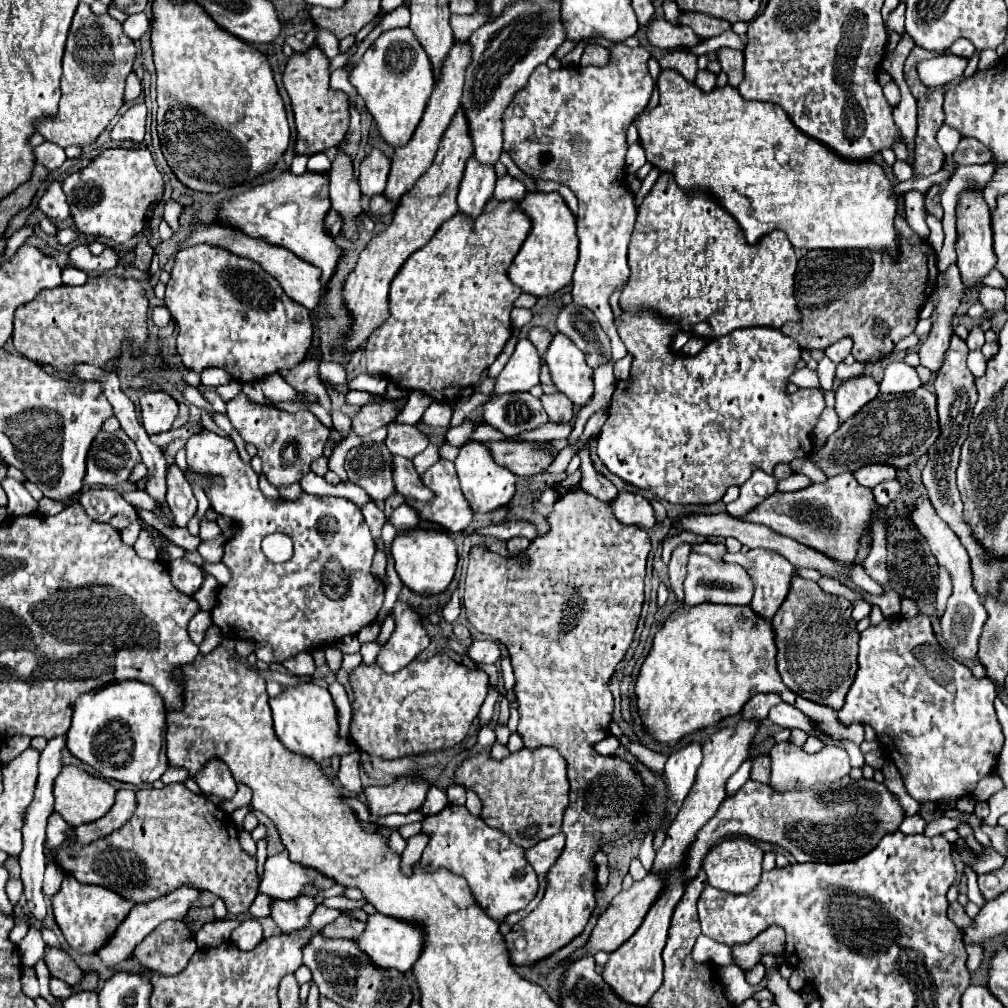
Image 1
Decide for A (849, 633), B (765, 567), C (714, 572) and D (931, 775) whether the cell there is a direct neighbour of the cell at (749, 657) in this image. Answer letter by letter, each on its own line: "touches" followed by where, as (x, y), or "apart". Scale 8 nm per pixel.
A: touches (785, 684)
B: touches (758, 613)
C: touches (715, 602)
D: touches (845, 724)

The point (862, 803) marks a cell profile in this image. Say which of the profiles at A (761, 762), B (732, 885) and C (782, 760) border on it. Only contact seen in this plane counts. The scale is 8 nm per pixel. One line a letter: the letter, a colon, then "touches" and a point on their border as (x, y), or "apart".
A: touches (755, 779)
B: touches (711, 847)
C: touches (804, 789)

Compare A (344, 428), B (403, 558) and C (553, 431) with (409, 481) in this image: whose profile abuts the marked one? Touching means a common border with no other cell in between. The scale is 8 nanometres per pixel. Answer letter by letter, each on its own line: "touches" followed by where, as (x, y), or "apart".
A: apart
B: apart
C: apart

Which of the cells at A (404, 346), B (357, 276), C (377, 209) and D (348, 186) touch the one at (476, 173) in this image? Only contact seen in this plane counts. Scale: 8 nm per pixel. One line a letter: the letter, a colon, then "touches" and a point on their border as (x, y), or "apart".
A: touches (478, 215)
B: touches (459, 183)
C: apart
D: apart

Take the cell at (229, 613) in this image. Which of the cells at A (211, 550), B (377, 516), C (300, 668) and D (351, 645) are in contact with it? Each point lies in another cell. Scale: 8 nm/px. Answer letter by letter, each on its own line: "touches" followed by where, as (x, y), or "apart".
A: touches (222, 550)
B: touches (367, 525)
C: touches (295, 655)
D: touches (344, 636)

